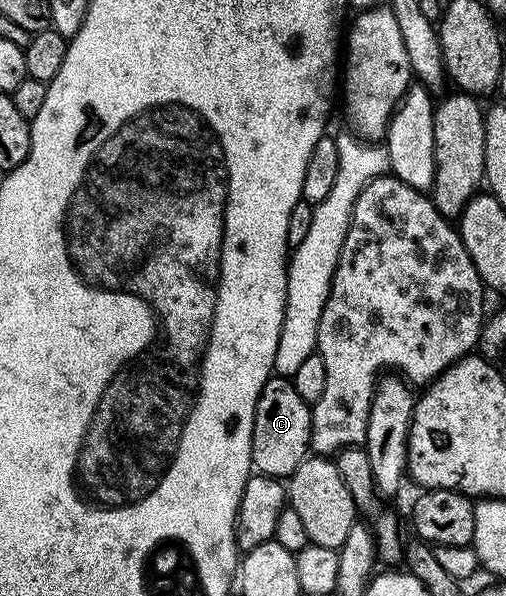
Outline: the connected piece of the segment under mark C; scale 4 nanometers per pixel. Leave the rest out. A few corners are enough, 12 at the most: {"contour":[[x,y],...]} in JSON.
{"contour":[[271,377],[250,462],[285,480],[311,454],[311,404]]}

